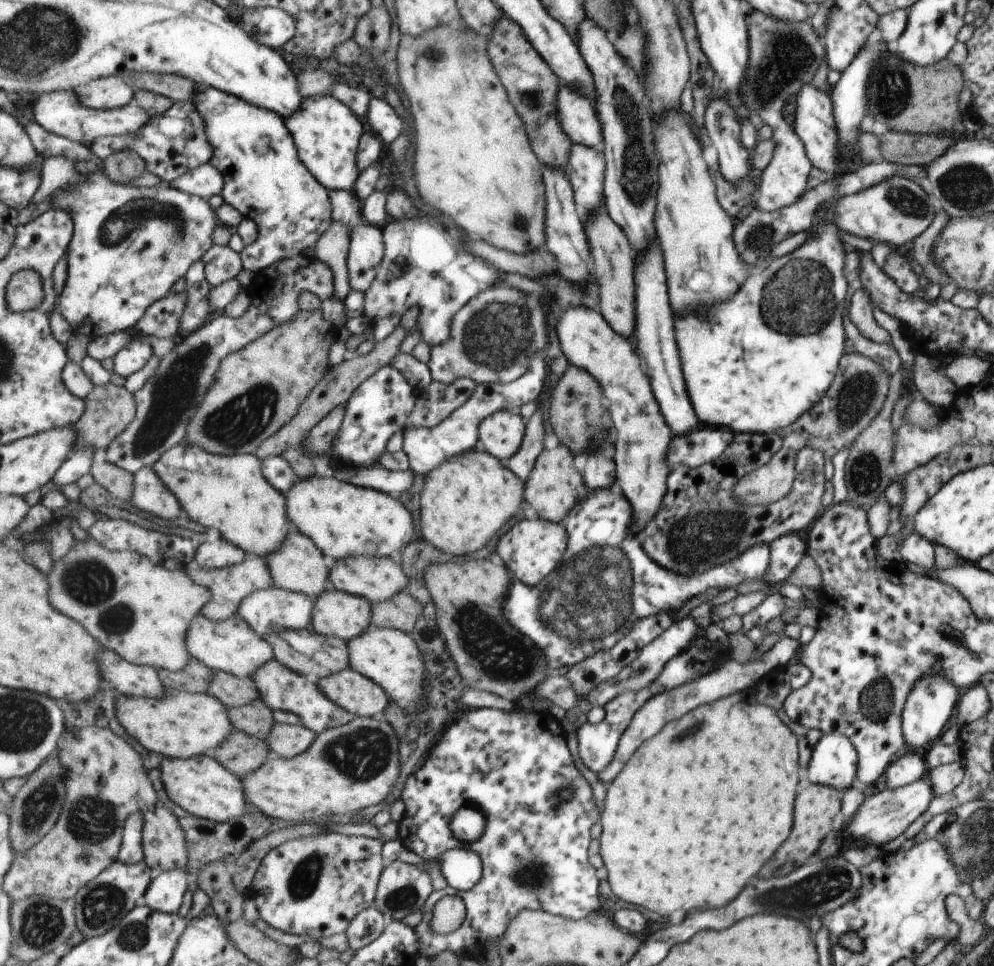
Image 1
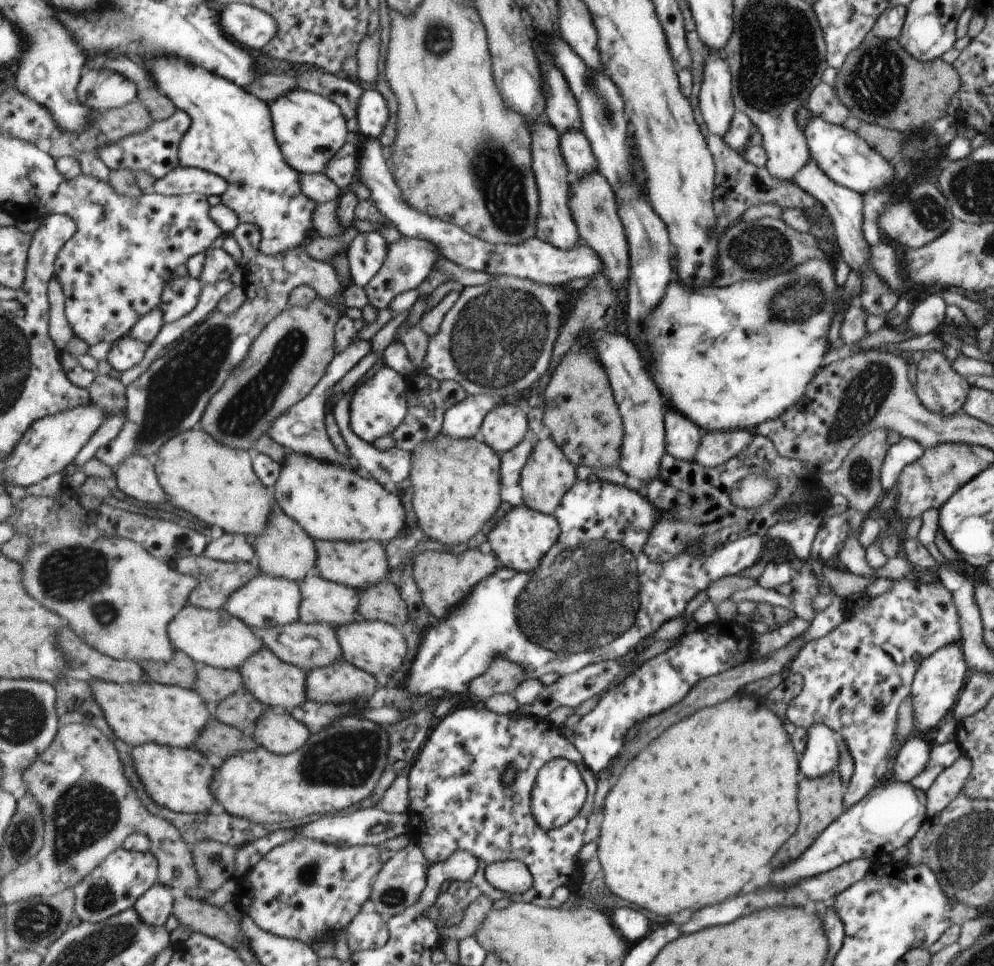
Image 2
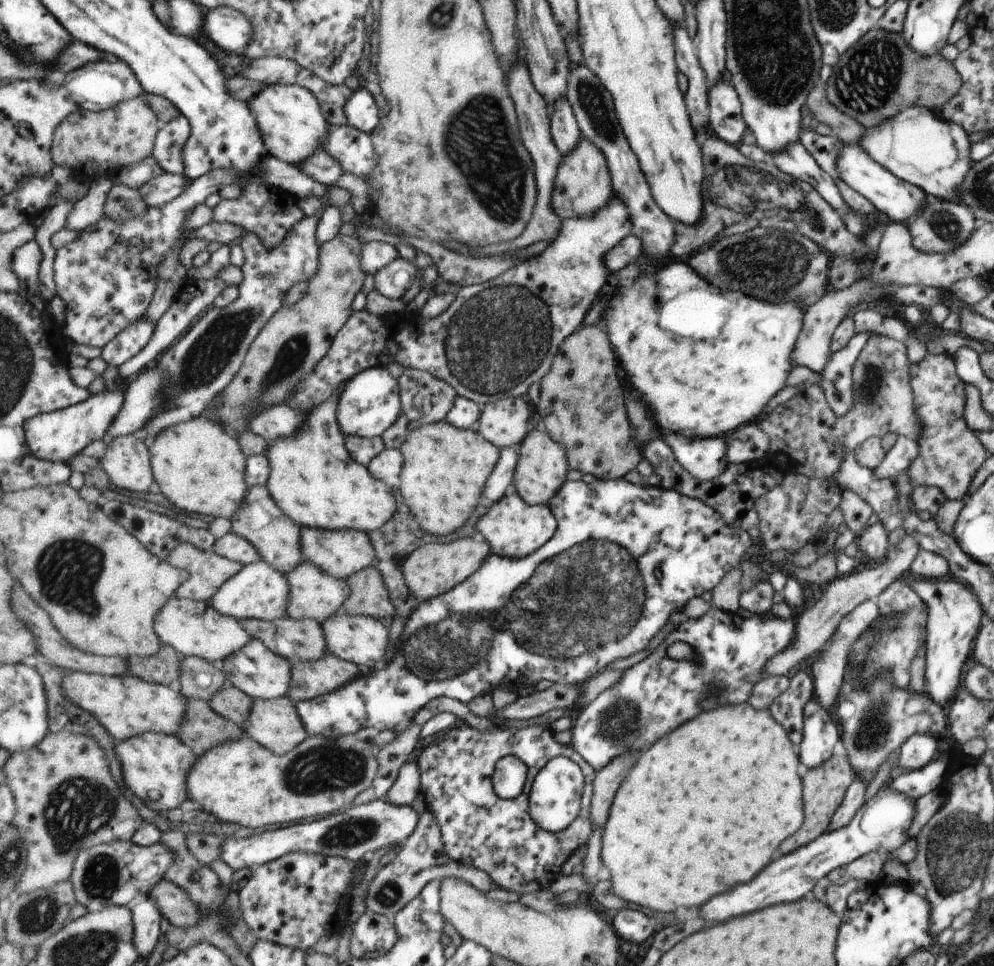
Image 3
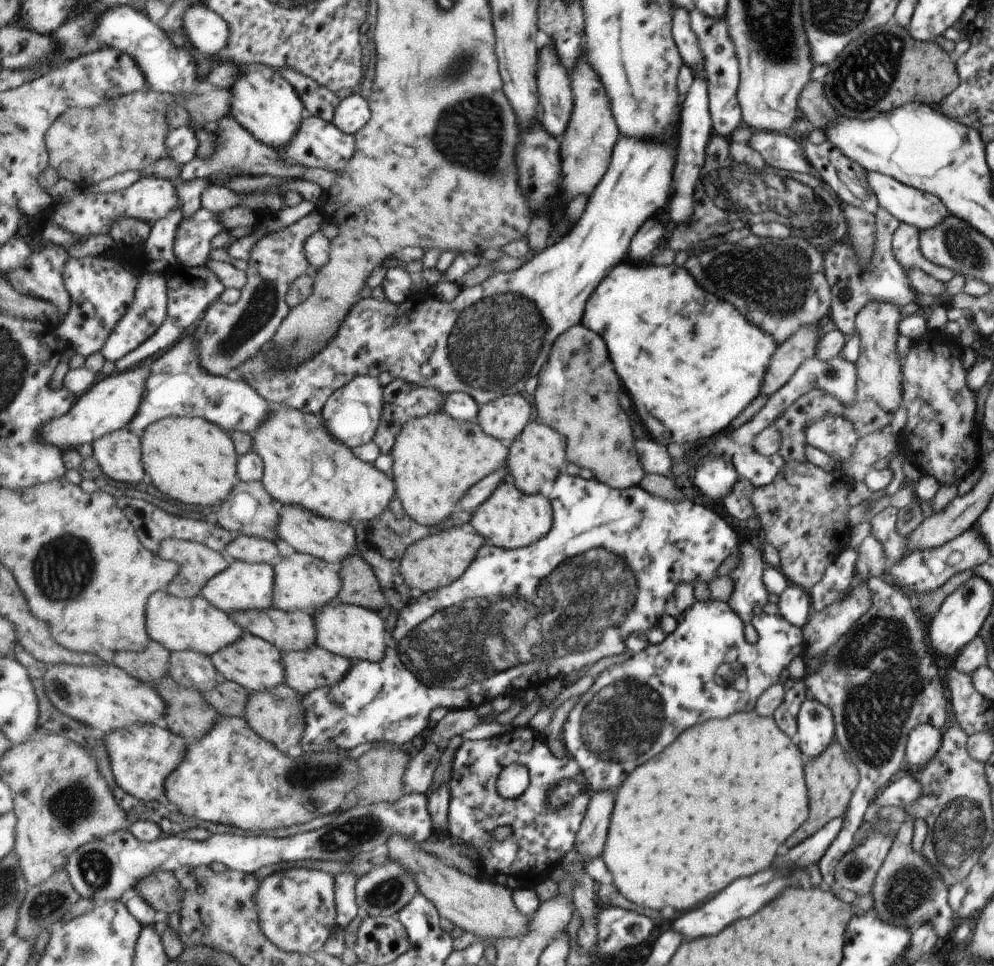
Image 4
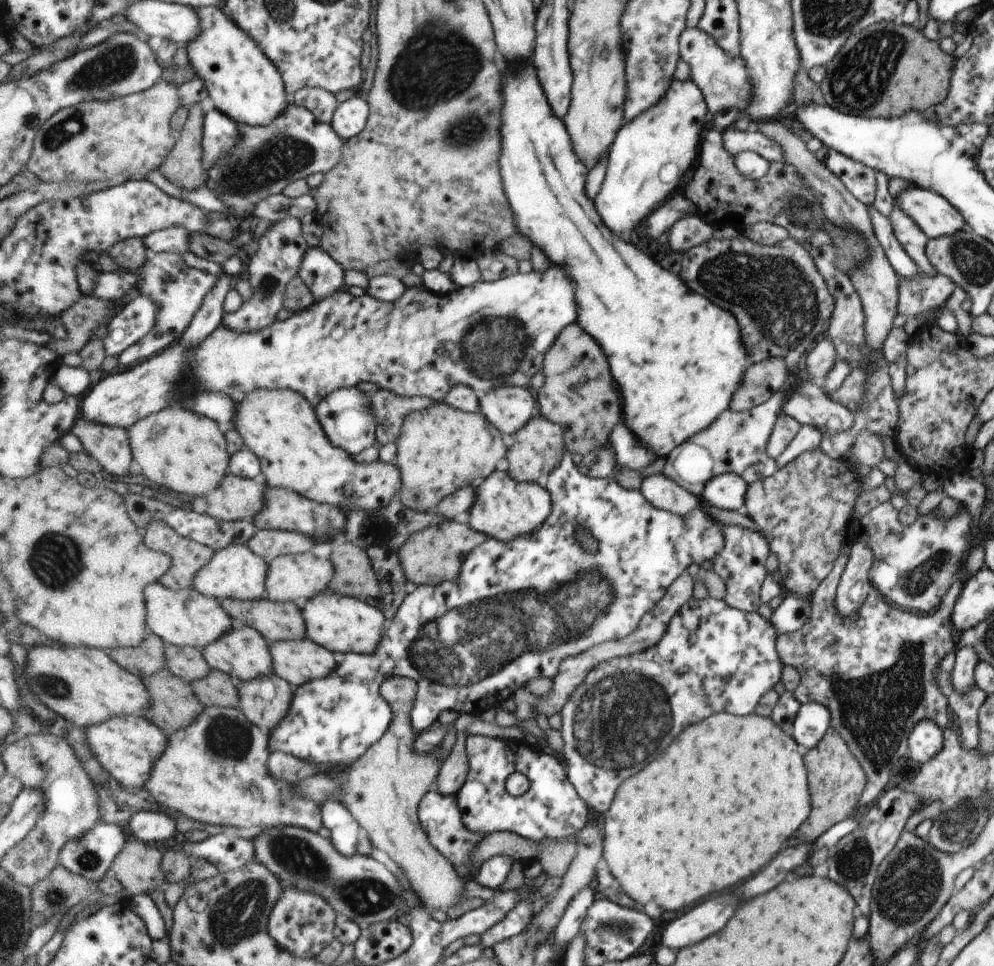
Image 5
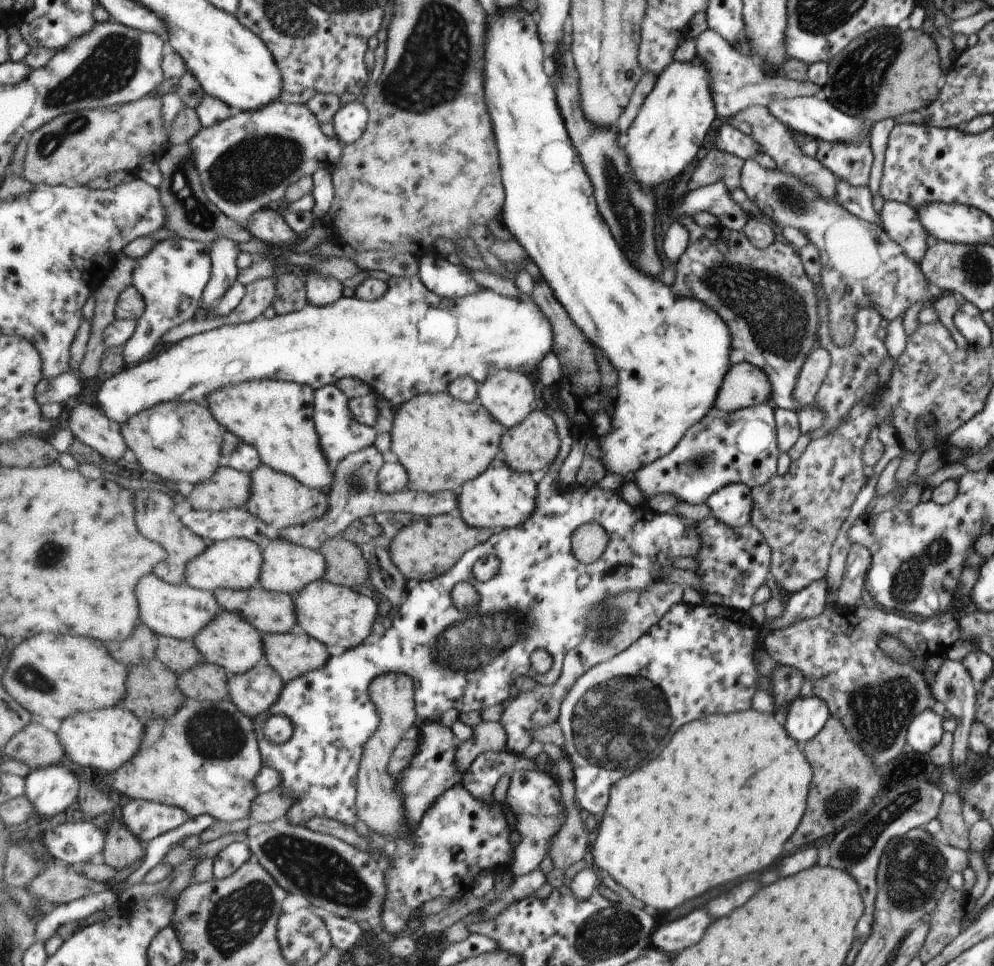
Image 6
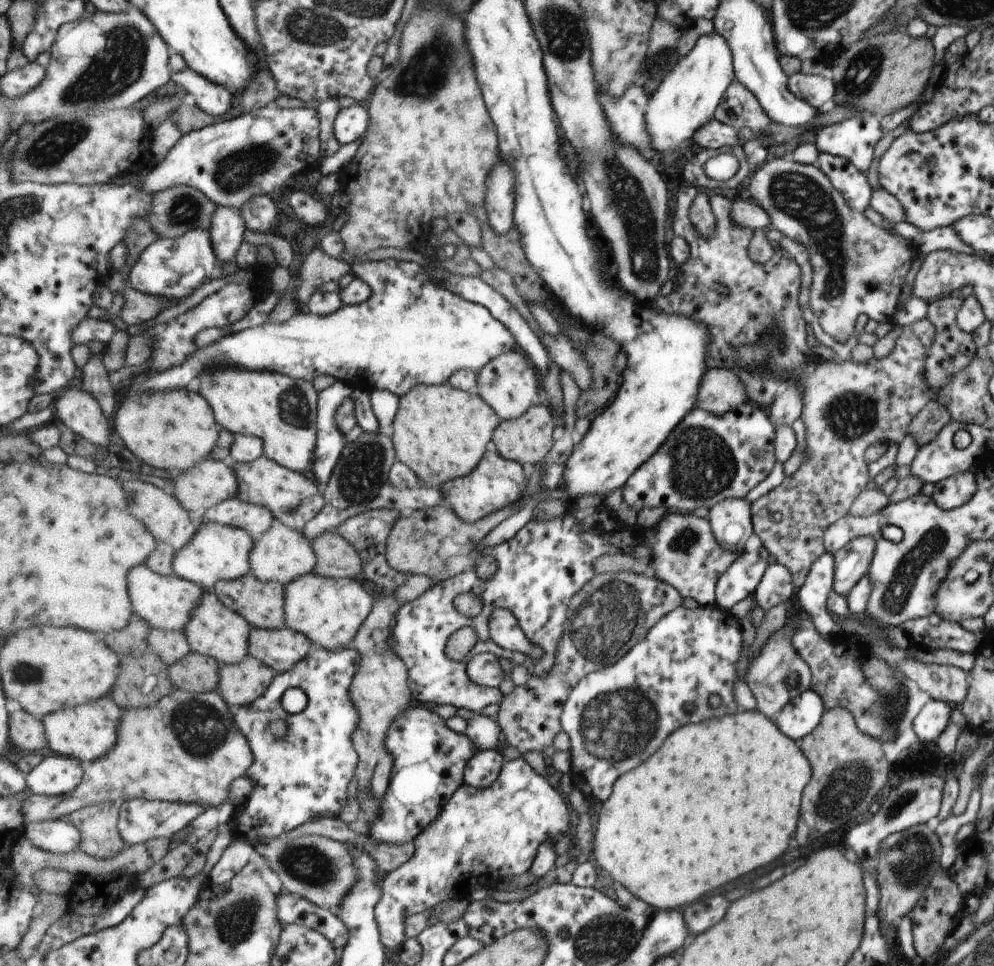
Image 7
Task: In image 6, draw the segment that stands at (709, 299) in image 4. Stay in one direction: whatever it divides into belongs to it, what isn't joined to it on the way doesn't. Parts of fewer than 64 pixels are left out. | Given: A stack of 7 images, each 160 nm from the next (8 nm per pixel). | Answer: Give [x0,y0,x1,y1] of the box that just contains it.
[487,6,731,478]

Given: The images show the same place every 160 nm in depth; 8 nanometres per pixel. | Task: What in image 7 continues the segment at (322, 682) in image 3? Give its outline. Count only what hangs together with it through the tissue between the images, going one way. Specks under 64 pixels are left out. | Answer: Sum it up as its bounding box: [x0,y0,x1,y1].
[250,626,312,674]

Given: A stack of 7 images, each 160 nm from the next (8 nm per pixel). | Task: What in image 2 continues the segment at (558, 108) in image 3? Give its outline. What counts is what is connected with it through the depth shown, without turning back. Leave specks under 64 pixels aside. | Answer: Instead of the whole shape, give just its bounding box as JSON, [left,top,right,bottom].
[560,129,597,177]

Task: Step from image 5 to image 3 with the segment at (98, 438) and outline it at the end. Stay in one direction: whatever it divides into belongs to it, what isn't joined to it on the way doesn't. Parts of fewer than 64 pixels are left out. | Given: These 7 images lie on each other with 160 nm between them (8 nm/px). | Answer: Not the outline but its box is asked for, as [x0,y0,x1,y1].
[100,435,156,492]

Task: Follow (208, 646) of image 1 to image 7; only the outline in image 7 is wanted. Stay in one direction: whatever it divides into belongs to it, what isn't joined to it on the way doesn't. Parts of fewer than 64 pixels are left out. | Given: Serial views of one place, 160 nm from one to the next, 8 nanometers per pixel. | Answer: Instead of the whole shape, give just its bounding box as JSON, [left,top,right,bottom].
[129,563,205,631]

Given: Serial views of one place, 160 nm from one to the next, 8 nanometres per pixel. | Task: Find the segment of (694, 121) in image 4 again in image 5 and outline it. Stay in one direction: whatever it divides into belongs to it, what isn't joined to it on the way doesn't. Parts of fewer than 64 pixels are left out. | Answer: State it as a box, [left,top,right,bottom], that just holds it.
[665,214,715,254]

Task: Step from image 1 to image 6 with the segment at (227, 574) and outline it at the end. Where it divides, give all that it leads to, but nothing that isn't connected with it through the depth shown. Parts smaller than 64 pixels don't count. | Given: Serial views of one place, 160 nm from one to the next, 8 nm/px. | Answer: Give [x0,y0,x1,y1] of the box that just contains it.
[134,489,210,585]

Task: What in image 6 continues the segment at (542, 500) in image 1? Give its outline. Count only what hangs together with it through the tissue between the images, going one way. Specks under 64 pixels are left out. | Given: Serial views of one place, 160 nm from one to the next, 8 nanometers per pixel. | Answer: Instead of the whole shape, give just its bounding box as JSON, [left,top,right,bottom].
[501,406,559,473]

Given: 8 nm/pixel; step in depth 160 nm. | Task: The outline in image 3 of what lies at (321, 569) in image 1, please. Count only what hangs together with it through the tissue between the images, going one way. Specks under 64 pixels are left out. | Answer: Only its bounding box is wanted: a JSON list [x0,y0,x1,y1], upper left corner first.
[231,485,305,575]

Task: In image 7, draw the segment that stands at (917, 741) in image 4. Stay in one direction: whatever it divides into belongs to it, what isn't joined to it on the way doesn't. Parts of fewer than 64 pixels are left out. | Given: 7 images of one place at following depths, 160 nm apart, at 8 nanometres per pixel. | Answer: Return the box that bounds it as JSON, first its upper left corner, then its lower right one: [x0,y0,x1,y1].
[912,699,952,740]

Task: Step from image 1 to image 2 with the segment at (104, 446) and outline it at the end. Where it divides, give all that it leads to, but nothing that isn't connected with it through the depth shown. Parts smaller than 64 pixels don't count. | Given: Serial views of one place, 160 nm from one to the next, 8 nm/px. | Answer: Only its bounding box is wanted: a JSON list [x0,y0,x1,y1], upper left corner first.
[88,374,128,416]

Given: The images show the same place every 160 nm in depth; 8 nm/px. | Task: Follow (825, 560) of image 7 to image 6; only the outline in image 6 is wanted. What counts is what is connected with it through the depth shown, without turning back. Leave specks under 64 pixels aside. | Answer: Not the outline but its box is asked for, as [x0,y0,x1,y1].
[761,579,826,632]

